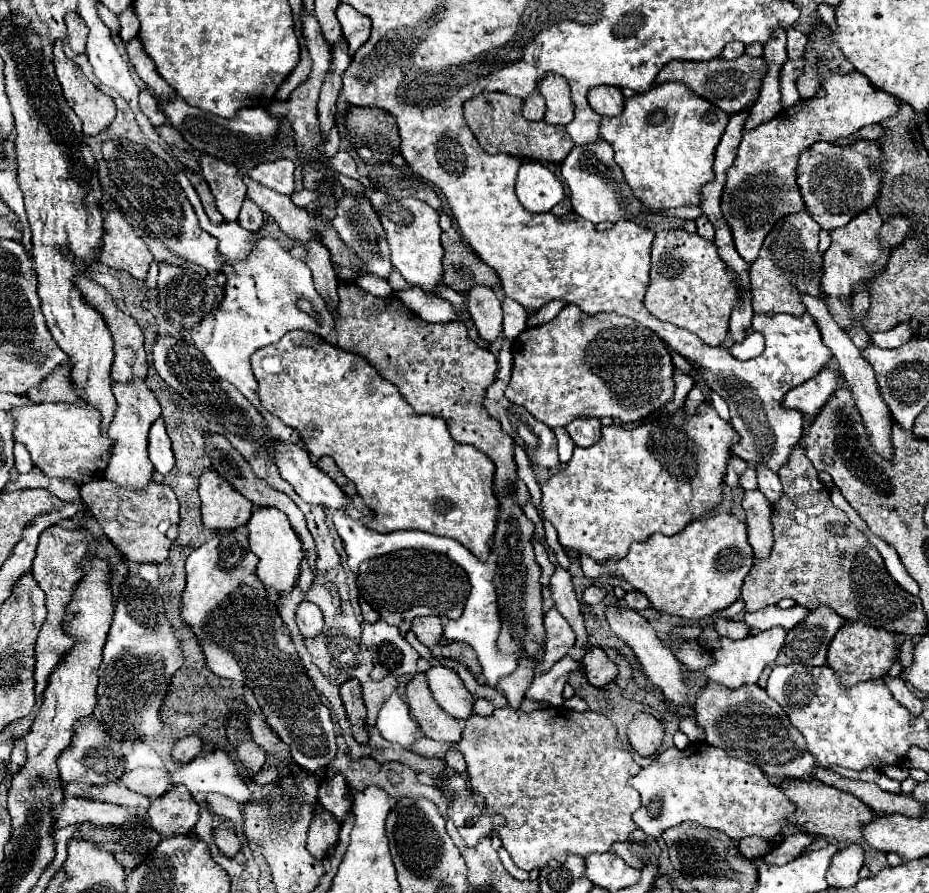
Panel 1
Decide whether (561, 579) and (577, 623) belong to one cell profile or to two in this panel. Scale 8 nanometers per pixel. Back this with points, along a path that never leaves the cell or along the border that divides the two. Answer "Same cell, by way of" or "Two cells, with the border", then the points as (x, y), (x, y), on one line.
Same cell, by way of (564, 601)

